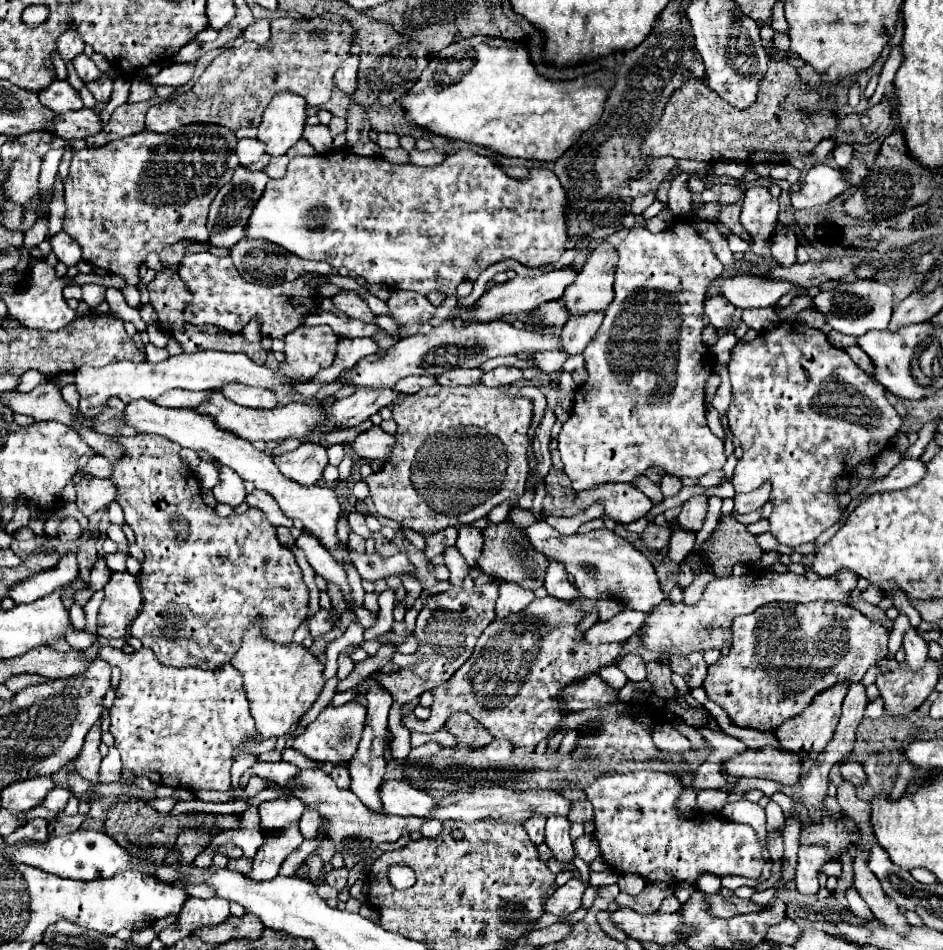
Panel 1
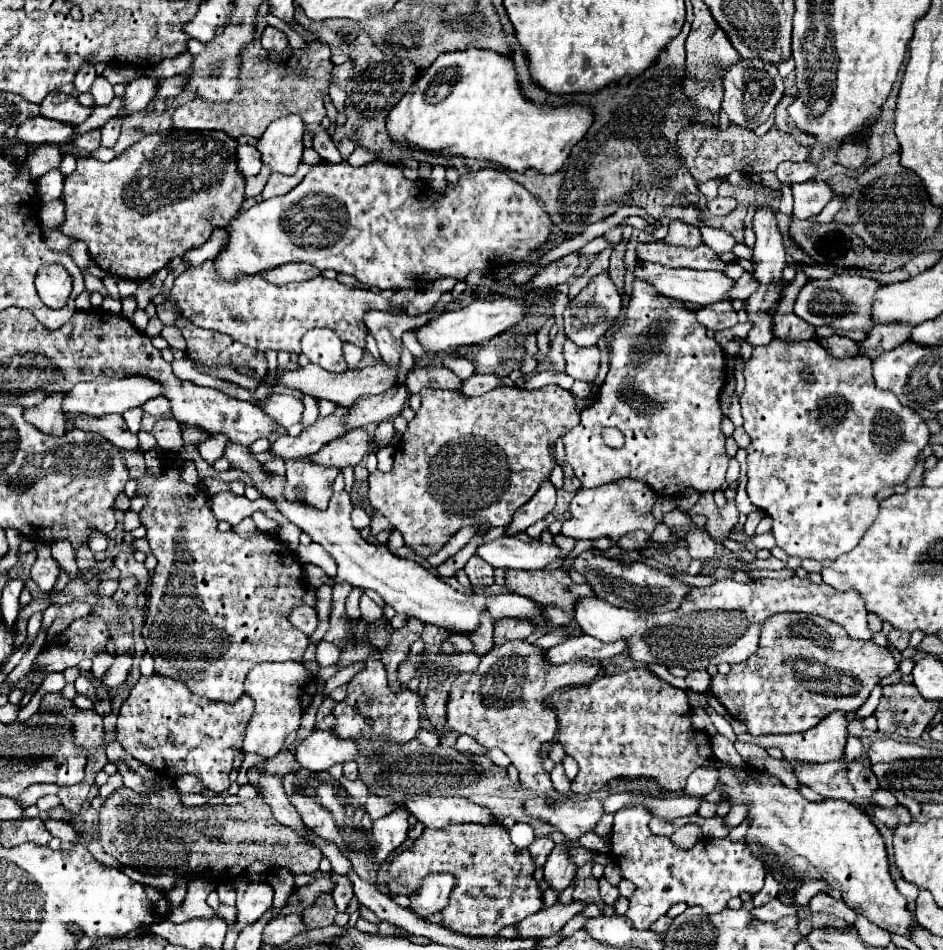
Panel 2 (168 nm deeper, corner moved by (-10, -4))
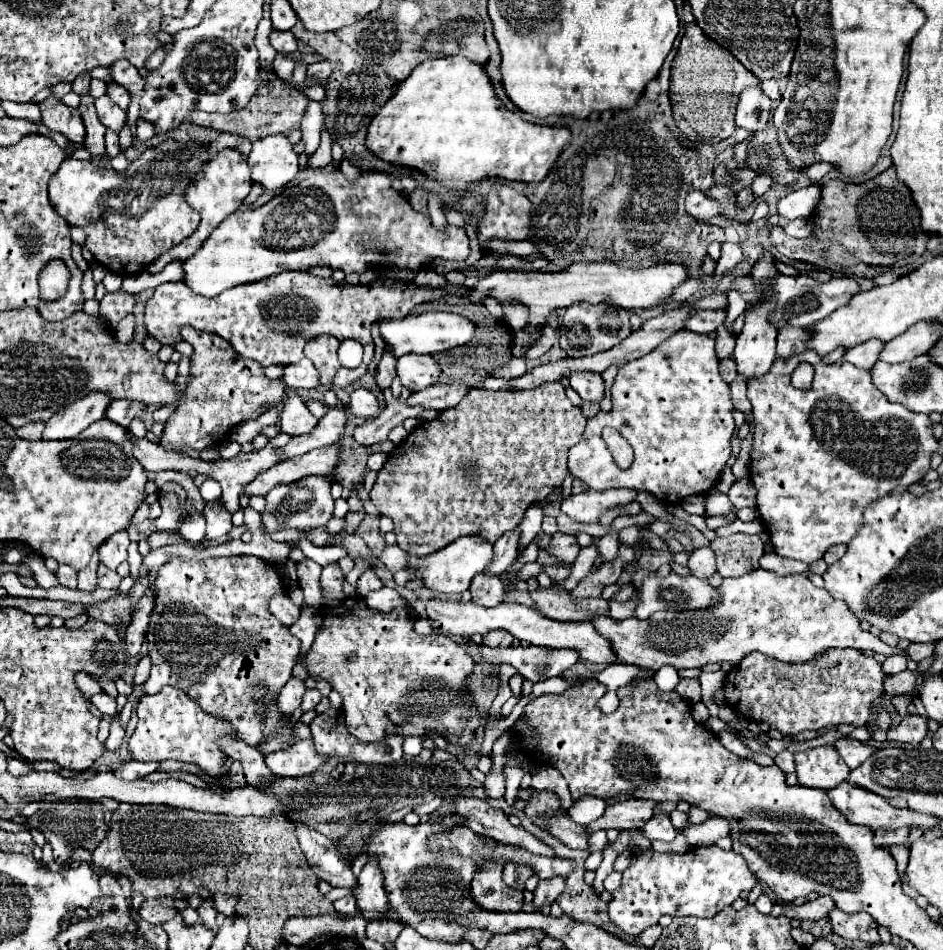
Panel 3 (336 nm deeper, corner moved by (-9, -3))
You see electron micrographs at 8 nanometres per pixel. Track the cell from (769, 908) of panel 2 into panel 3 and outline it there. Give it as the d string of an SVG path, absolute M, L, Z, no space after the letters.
M828 895L819 896L813 901L807 901L805 905L791 905L791 903L775 903L773 905L773 915L785 915L785 917L795 917L795 919L823 919L829 917L829 911L835 907L833 899Z

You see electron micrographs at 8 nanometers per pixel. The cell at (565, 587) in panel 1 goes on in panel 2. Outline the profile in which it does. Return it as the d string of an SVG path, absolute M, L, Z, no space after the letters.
M792 576L790 580L772 580L772 578L758 578L750 580L748 584L736 582L736 580L718 580L708 588L692 588L690 594L684 598L678 610L664 612L664 614L650 614L650 612L636 612L636 610L624 610L624 608L614 608L606 604L604 600L598 600L596 596L584 596L574 604L574 620L578 626L602 640L602 642L616 642L618 638L626 638L630 648L628 654L632 660L646 662L646 664L664 664L664 666L684 666L688 670L702 670L710 664L738 664L752 656L758 648L758 638L760 638L760 624L778 612L804 612L804 614L820 614L828 620L834 620L842 624L848 632L850 638L856 640L870 640L872 632L866 624L866 604L862 596L856 590L850 592L838 592L836 588L830 588L828 584L814 584L808 578L798 578Z

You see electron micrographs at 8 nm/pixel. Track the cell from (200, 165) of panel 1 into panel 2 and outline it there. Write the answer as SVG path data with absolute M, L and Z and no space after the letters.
M154 132L142 136L136 144L124 150L110 162L100 162L92 156L78 158L78 168L64 182L66 218L60 232L82 240L88 246L90 258L112 276L146 280L166 268L174 258L184 256L190 248L204 244L216 226L228 226L238 214L244 200L246 178L238 170L238 142L224 132Z

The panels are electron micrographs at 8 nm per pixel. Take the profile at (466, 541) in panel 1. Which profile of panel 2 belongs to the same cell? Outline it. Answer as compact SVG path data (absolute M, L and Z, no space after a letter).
M472 556L464 566L464 570L474 588L484 588L494 584L494 568L490 568L490 564L486 564L486 560L482 560L480 556Z

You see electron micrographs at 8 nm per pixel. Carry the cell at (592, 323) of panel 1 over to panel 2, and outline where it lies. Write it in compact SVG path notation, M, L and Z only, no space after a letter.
M566 340L564 358L566 358L566 374L570 374L574 380L592 382L600 364L600 348L598 346L582 348L576 346L572 340Z

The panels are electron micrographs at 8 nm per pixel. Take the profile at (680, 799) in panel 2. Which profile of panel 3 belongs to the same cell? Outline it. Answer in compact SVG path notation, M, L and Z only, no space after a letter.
M657 813L657 815L653 815L653 819L649 819L649 821L641 827L641 833L643 833L647 839L651 839L651 841L655 841L655 839L659 839L659 841L673 841L675 835L677 835L677 829L673 827L669 815Z

